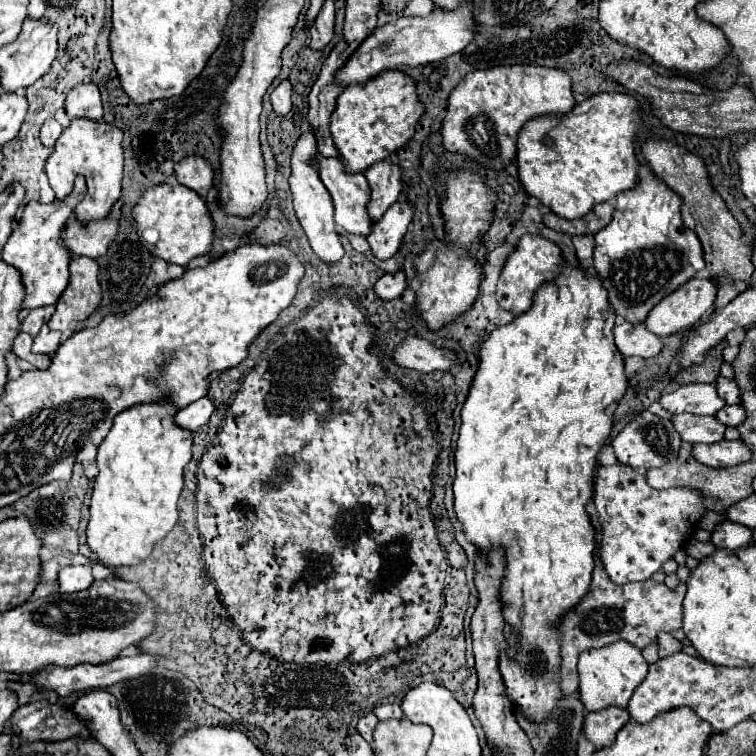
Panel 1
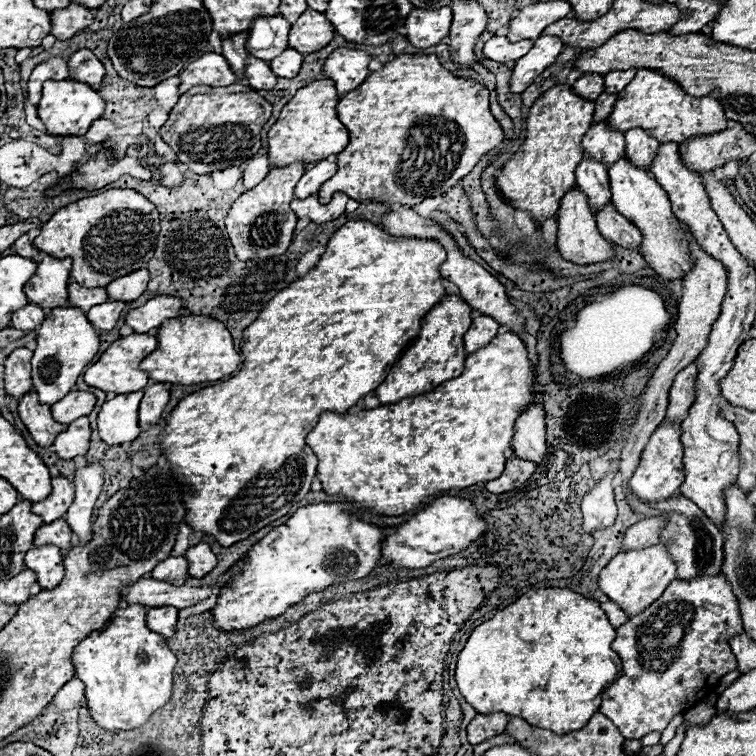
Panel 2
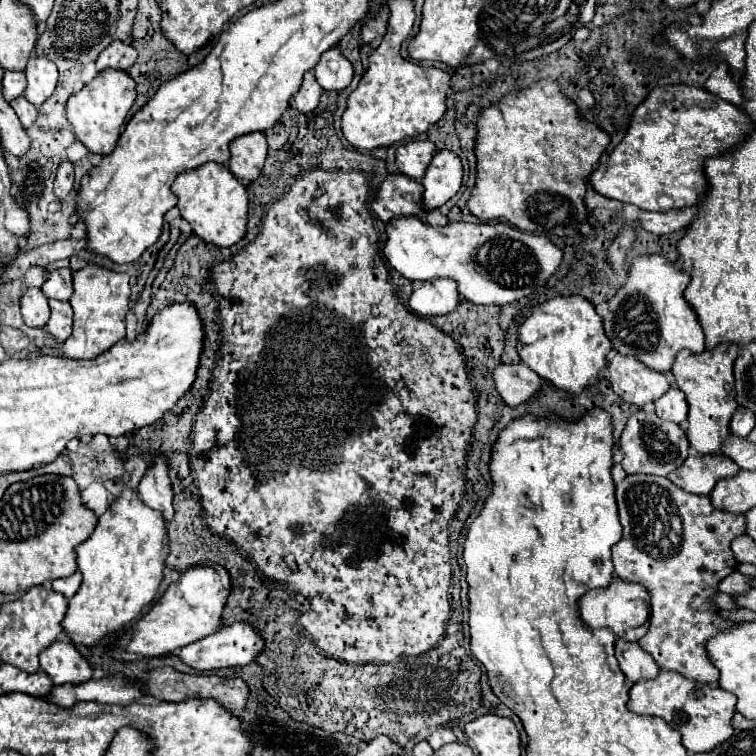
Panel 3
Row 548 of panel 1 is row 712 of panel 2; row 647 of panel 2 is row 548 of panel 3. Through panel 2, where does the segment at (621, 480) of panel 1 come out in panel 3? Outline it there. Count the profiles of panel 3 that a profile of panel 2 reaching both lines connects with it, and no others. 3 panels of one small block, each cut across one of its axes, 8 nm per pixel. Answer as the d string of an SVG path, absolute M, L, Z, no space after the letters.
M632 474L616 484L616 502L624 534L622 540L612 548L614 572L624 580L640 582L652 596L650 628L638 640L638 644L654 656L662 670L676 670L690 680L716 684L720 672L708 656L706 642L718 632L730 632L736 622L720 616L720 610L712 602L712 596L716 596L718 592L718 582L738 566L731 544L734 538L746 532L745 516L714 510L709 495L694 496L682 492L680 488L674 488L674 484L670 484L668 480L646 474Z

